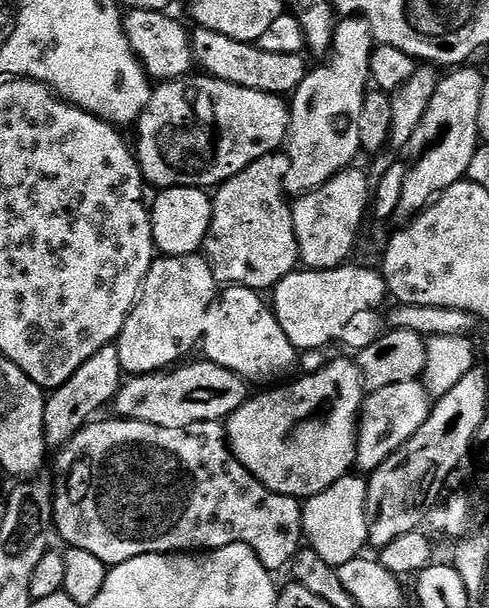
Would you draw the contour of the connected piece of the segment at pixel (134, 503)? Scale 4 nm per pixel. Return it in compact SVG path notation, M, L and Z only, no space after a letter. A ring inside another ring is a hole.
M100 418L98 421L88 423L87 435L83 435L83 439L73 437L75 451L79 451L79 459L83 459L83 463L99 463L99 443L103 443L103 535L91 535L89 553L101 557L103 563L114 565L125 561L133 561L133 557L141 557L142 555L166 555L168 553L191 553L194 551L206 553L216 551L219 547L225 545L244 543L249 545L249 549L253 549L253 553L257 553L261 565L265 565L265 569L269 572L278 573L282 567L284 570L290 564L291 558L299 552L299 548L305 539L303 509L300 500L273 493L268 487L261 485L261 481L257 481L251 476L249 469L245 469L245 465L241 465L241 461L237 461L237 457L231 452L231 444L227 442L227 433L222 422L191 423L188 427L182 427L181 429L165 429L152 423L142 423L136 419L110 418Z

